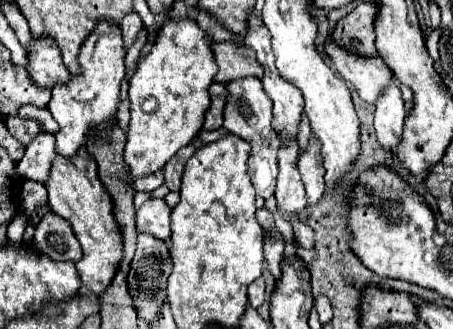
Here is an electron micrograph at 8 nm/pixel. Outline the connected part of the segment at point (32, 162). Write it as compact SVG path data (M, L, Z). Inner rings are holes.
M40 134L26 146L26 152L18 162L18 172L22 174L22 178L38 180L44 184L46 178L50 176L50 166L54 158L56 158L54 136Z

